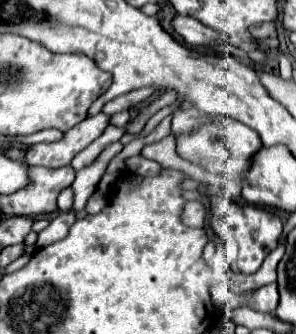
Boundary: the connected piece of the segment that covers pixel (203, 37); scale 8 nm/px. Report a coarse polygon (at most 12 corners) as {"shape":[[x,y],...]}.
{"shape":[[193,16],[171,26],[187,44],[215,44],[217,34]]}

